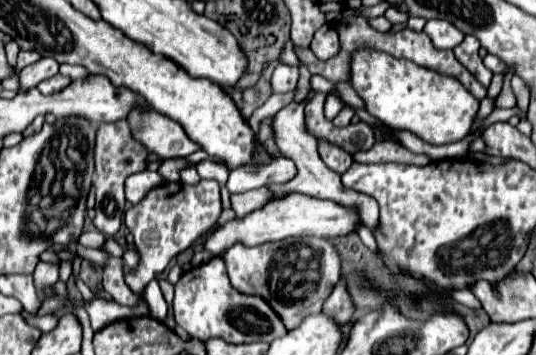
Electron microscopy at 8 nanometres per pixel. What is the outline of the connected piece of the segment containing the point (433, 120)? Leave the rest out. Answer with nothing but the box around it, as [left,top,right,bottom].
[352,49,480,145]

